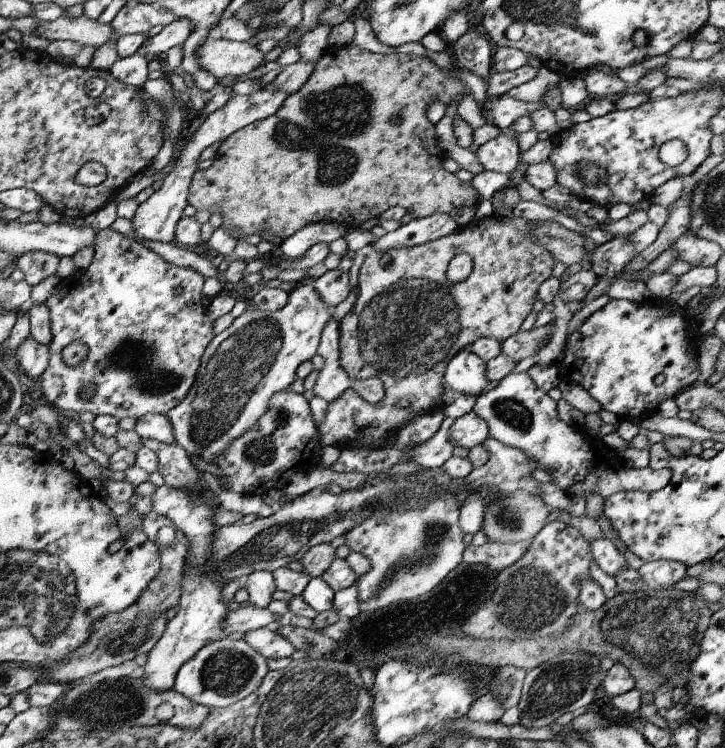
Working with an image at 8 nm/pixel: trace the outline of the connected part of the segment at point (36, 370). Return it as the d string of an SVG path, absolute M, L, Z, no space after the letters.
M30 335L22 341L20 346L17 346L15 356L25 374L33 380L38 380L48 366L50 349L34 340Z

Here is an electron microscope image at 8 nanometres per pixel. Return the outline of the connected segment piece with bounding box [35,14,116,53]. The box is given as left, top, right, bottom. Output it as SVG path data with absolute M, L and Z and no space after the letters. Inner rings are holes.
M64 15L54 21L40 21L35 30L38 36L52 41L76 41L86 53L102 46L115 32L110 25L82 15L76 19Z

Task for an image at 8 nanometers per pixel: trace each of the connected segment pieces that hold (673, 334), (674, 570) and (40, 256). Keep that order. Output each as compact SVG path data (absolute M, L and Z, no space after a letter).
M611 299L605 306L596 310L582 322L581 326L567 336L565 346L560 357L562 372L560 379L570 384L580 385L594 397L601 408L614 412L619 419L645 419L658 412L658 406L668 400L676 398L679 393L690 389L700 378L698 365L699 343L703 335L697 332L697 320L683 312L668 312L663 302L657 305L637 303L628 299Z
M660 559L642 564L637 570L647 589L658 591L673 588L687 576L687 566L678 561Z
M30 251L20 255L17 268L24 272L25 281L35 287L44 279L56 275L60 257L44 251Z

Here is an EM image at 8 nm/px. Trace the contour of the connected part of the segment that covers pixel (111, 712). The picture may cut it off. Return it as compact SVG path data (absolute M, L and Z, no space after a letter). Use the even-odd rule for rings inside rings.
M142 678L126 680L104 681L99 683L89 683L84 679L80 684L72 683L66 688L56 702L50 707L53 712L54 724L52 731L62 730L62 732L72 732L72 730L82 730L82 732L118 732L118 730L130 731L133 727L151 727L160 723L176 725L183 729L195 729L202 724L208 716L209 708L187 699L186 695L179 693L174 687L165 691L157 691L145 685ZM162 706L172 708L172 718L165 722L158 720L156 712Z

